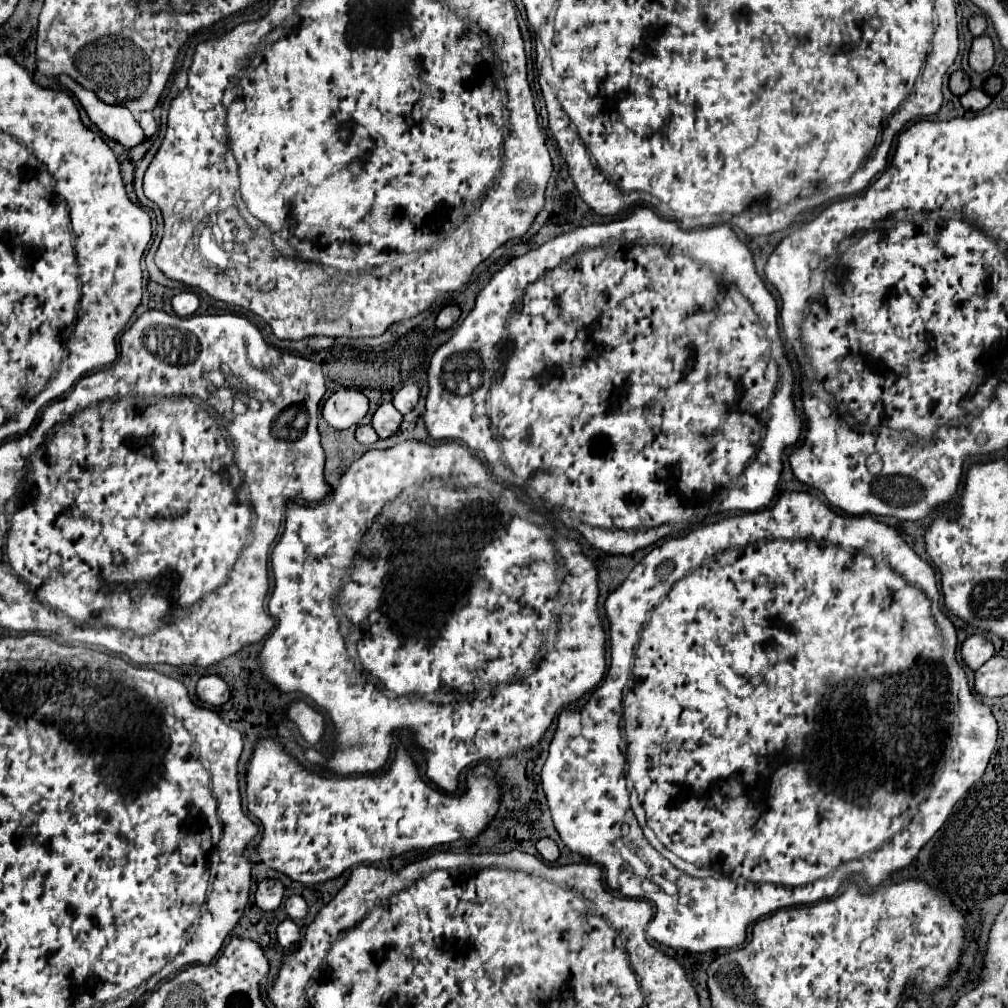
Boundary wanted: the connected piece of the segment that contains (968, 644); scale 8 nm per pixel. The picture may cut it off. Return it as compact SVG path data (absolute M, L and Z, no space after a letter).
M975 633L975 635L971 635L971 637L967 637L967 639L963 641L961 653L963 653L965 663L967 663L973 671L977 671L985 661L989 661L989 659L995 655L993 643L991 643L985 635L979 635L979 633Z

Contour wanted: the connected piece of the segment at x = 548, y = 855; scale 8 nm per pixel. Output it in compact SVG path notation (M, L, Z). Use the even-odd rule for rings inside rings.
M543 837L543 839L537 841L537 851L539 851L539 855L541 855L545 861L555 861L555 859L559 857L559 849L557 849L555 841L549 839L549 837Z

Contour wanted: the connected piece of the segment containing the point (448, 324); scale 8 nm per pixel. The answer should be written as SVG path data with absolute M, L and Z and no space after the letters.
M447 305L447 307L437 315L437 321L435 321L437 331L447 331L447 329L451 329L453 323L457 321L459 313L461 313L459 307L455 307L455 305Z

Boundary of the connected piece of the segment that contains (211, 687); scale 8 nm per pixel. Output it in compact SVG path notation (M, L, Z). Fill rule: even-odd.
M205 675L197 683L197 695L199 695L201 701L205 701L209 705L223 705L223 703L229 701L231 691L221 677Z

